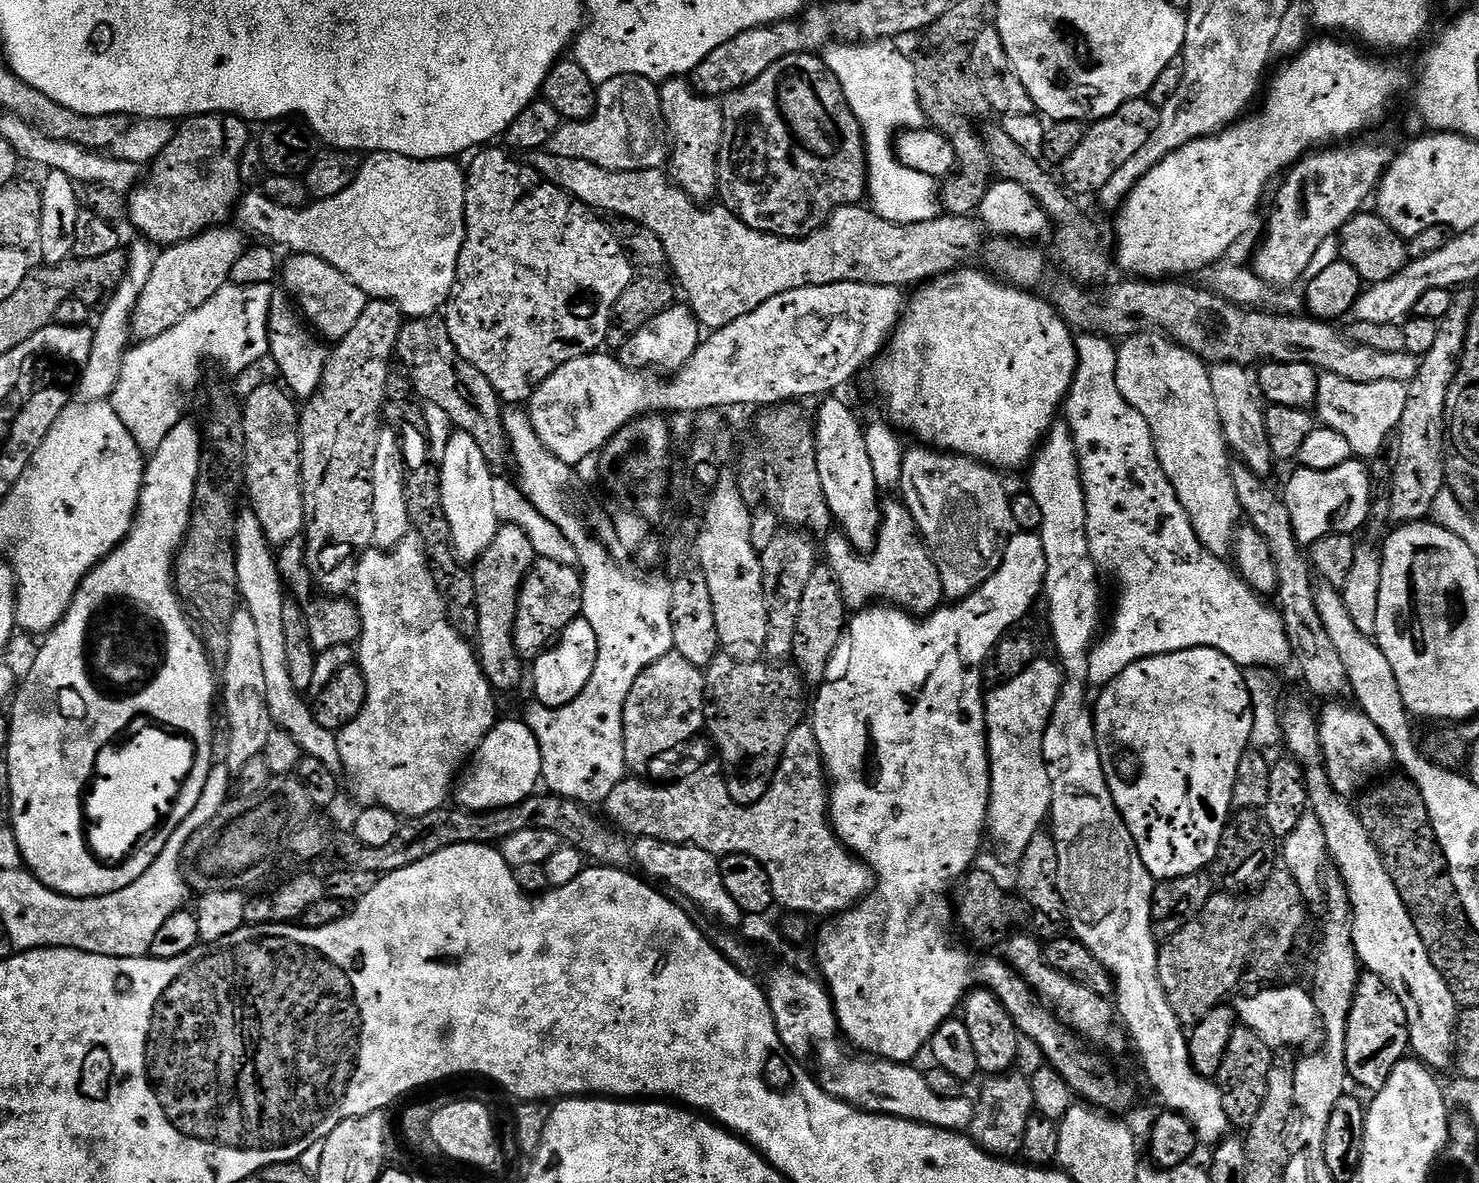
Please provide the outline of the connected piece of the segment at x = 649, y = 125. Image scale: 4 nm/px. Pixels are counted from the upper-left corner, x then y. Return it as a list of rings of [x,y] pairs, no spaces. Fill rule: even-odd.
[[[619,76],[610,82],[599,85],[596,93],[596,109],[589,120],[573,120],[561,123],[554,138],[549,142],[547,151],[559,157],[585,159],[610,171],[638,171],[651,168],[663,169],[670,155],[668,126],[662,114],[660,89],[657,81],[647,80],[644,76]]]

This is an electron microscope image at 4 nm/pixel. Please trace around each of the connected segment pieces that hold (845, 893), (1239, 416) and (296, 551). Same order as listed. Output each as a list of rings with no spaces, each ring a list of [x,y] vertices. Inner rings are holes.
[[[802,722],[790,734],[786,742],[784,757],[776,767],[770,790],[756,804],[743,808],[735,804],[728,793],[728,781],[719,767],[708,764],[705,768],[696,768],[689,776],[676,780],[673,784],[647,784],[644,780],[626,778],[610,790],[602,805],[607,819],[625,837],[654,838],[671,844],[690,844],[712,853],[717,858],[734,854],[750,854],[770,874],[772,898],[792,914],[805,917],[824,916],[848,911],[857,902],[864,899],[874,887],[874,873],[863,860],[852,855],[844,843],[836,837],[830,819],[830,792],[826,787],[826,769],[820,759],[820,747],[811,723]]]
[[[1215,364],[1210,369],[1210,386],[1213,387],[1215,406],[1218,418],[1222,422],[1224,438],[1229,449],[1239,458],[1239,461],[1259,477],[1271,477],[1274,461],[1270,450],[1269,439],[1266,438],[1266,428],[1263,407],[1258,404],[1252,380],[1247,376],[1247,369],[1240,364]]]
[[[296,536],[285,544],[279,545],[275,553],[276,568],[284,587],[290,593],[291,599],[298,602],[302,614],[306,618],[306,626],[310,630],[310,642],[317,653],[330,650],[330,646],[352,646],[360,638],[360,612],[351,599],[340,594],[321,594],[316,581],[313,580],[308,564],[304,560],[304,537]]]

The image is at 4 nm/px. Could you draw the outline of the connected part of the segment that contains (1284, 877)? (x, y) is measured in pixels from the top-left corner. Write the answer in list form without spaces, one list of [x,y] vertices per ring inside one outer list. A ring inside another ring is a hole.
[[[1276,867],[1269,871],[1263,888],[1255,894],[1243,898],[1236,894],[1214,894],[1206,902],[1204,909],[1193,920],[1186,922],[1186,926],[1182,926],[1182,930],[1178,930],[1172,940],[1165,940],[1159,945],[1158,978],[1162,982],[1162,990],[1168,997],[1174,998],[1172,1009],[1181,1024],[1195,1026],[1199,1020],[1206,1018],[1206,1014],[1210,1014],[1210,1010],[1221,1007],[1223,1000],[1220,999],[1227,992],[1234,991],[1236,983],[1247,972],[1269,972],[1276,976],[1283,970],[1284,963],[1300,936],[1306,905],[1298,890],[1298,882],[1294,882],[1288,869]]]

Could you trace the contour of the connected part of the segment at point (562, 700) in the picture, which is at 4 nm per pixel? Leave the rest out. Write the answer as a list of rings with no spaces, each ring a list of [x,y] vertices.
[[[583,618],[570,622],[570,626],[566,626],[555,643],[535,657],[531,665],[530,680],[532,676],[535,699],[548,708],[566,706],[571,700],[578,698],[586,682],[590,682],[590,674],[594,674],[594,662],[598,662],[598,638],[590,622]]]

